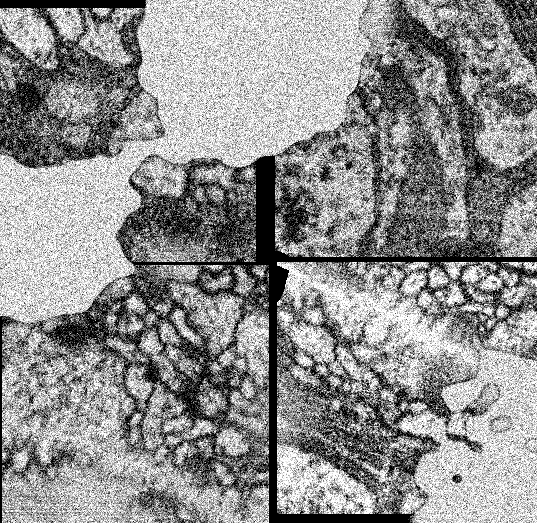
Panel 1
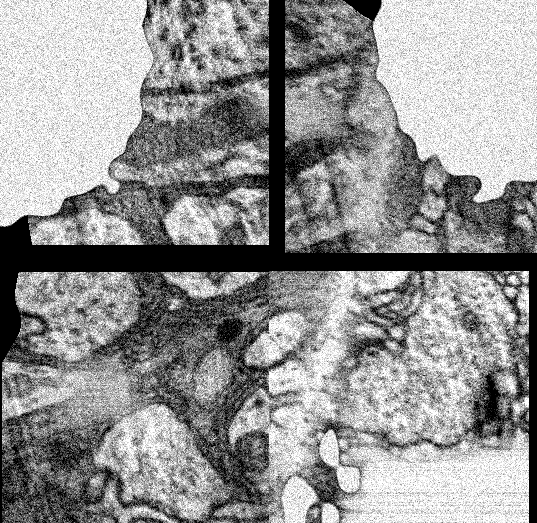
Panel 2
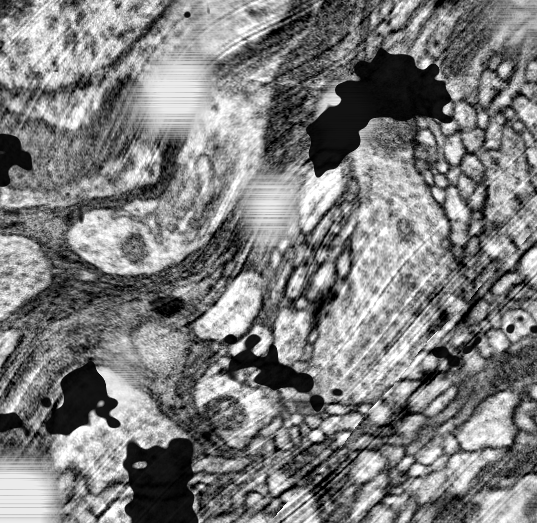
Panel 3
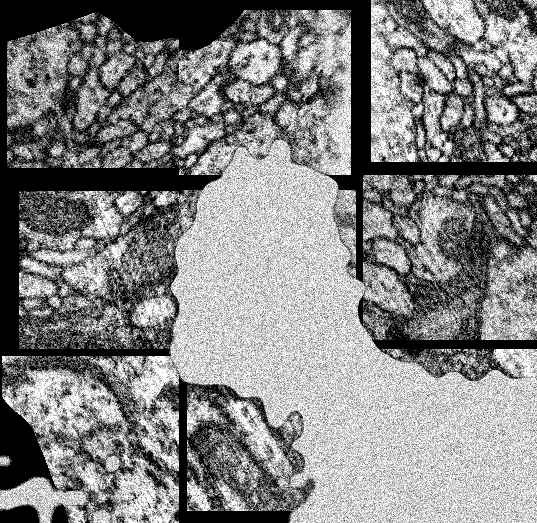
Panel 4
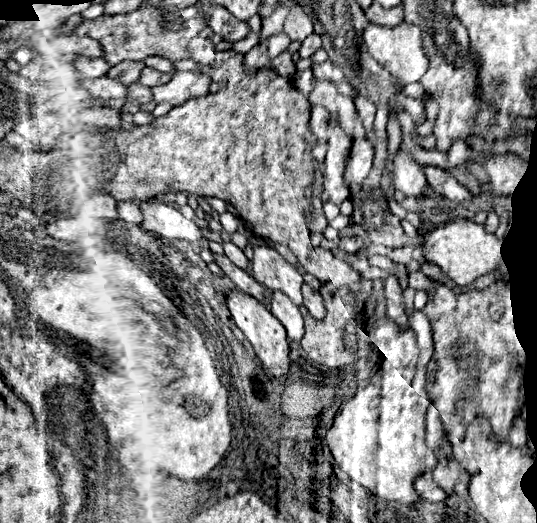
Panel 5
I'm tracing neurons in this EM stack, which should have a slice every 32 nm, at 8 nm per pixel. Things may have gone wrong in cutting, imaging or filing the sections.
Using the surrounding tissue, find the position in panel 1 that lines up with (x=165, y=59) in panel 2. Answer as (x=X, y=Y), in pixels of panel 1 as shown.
(x=347, y=165)

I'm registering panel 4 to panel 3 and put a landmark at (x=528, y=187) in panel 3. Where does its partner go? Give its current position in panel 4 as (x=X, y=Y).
(x=160, y=80)

